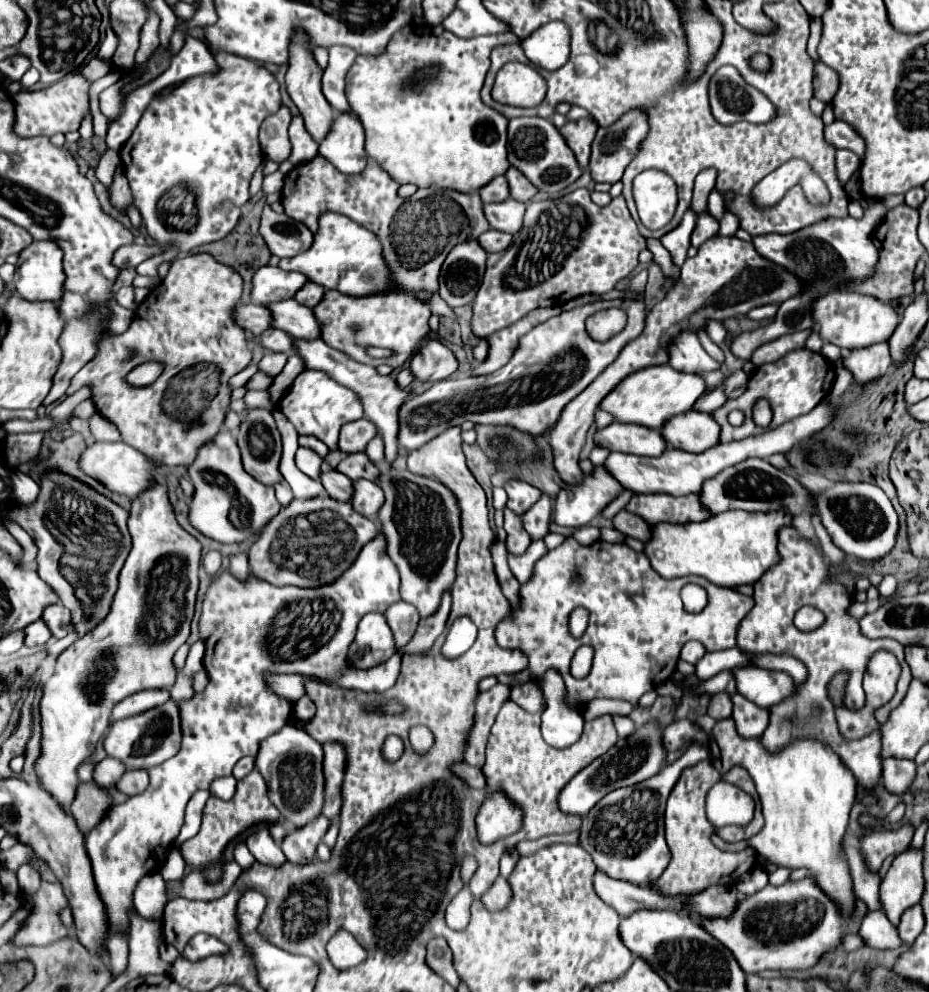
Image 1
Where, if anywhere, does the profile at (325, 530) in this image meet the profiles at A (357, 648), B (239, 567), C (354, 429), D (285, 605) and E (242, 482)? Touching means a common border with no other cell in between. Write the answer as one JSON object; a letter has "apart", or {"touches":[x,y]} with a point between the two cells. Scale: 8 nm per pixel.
{"A":"apart","B":{"touches":[248,561]},"C":"apart","D":{"touches":[322,584]},"E":{"touches":[266,524]}}

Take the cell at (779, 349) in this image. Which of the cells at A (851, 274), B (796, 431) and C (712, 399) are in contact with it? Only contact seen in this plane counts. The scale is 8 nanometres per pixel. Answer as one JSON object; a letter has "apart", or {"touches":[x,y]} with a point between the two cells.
{"A":{"touches":[777,337]},"B":"apart","C":"apart"}

